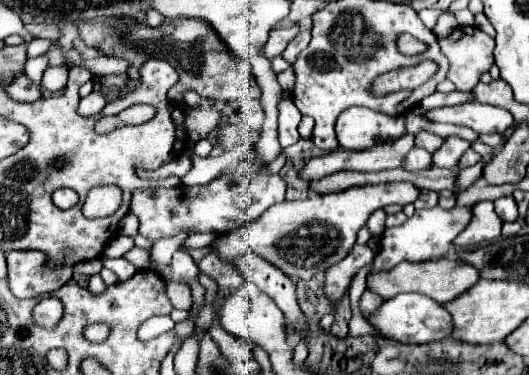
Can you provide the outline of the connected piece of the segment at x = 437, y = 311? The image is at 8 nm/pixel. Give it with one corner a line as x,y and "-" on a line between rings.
398,294
386,302
378,310
374,310
370,316
366,316
366,322
378,332
378,336
388,340
398,340
404,344
426,344
434,340
442,340
452,330
450,314
434,300
422,296
422,294

